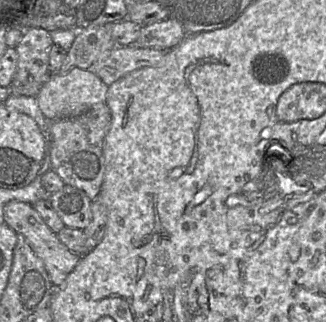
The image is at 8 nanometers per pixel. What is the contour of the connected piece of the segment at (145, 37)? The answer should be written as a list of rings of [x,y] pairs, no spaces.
[[[174,18],[154,22],[143,26],[135,45],[139,47],[170,50],[177,46],[185,37],[181,23]]]

